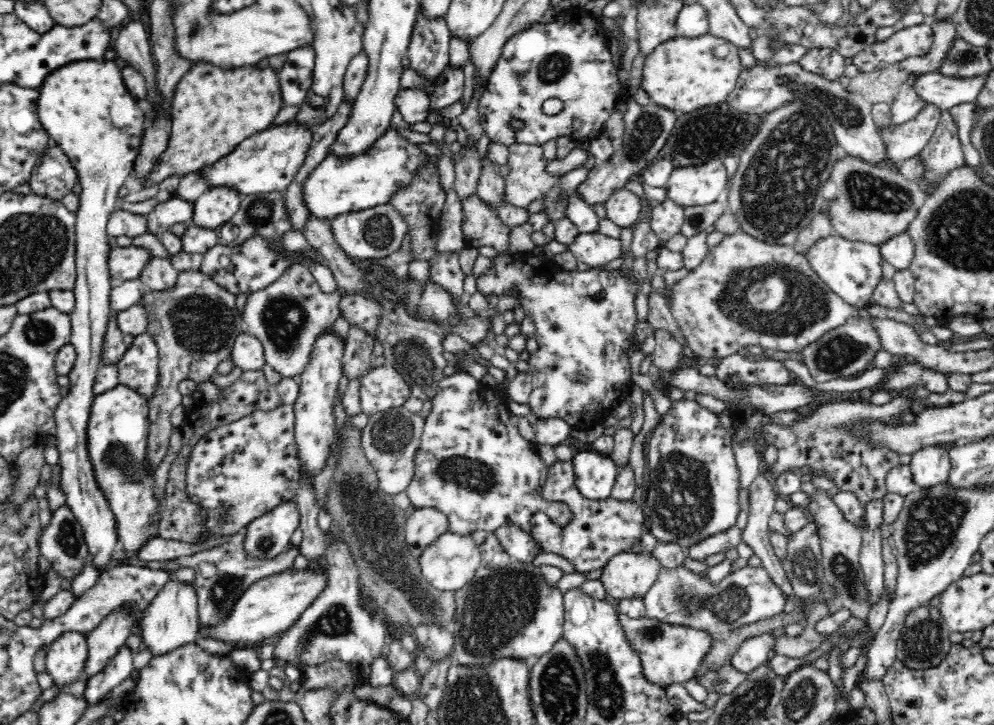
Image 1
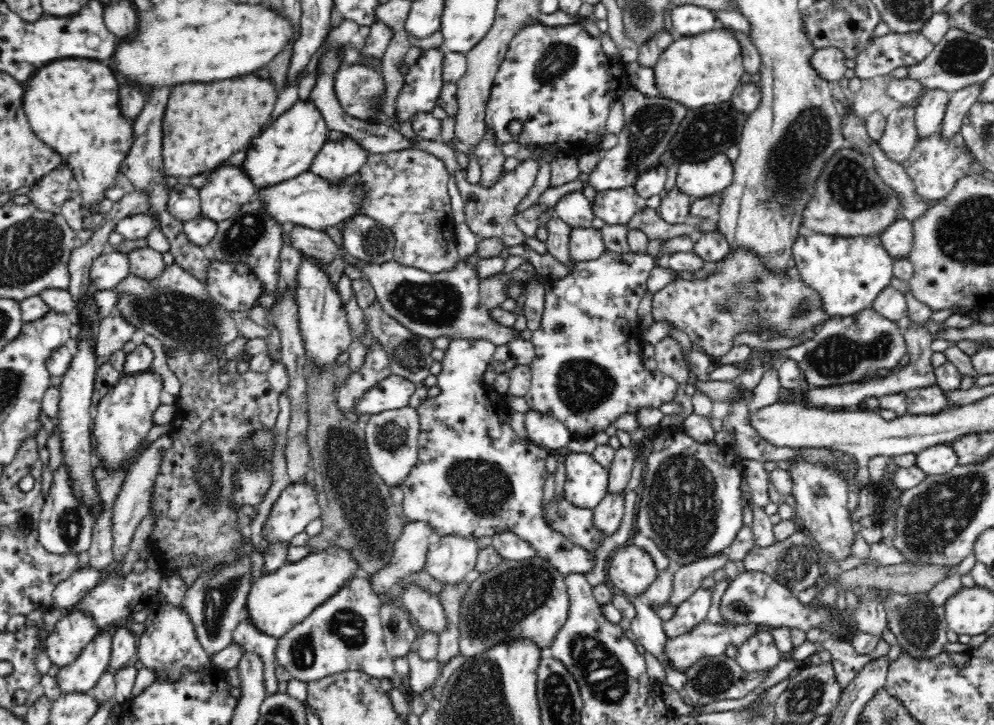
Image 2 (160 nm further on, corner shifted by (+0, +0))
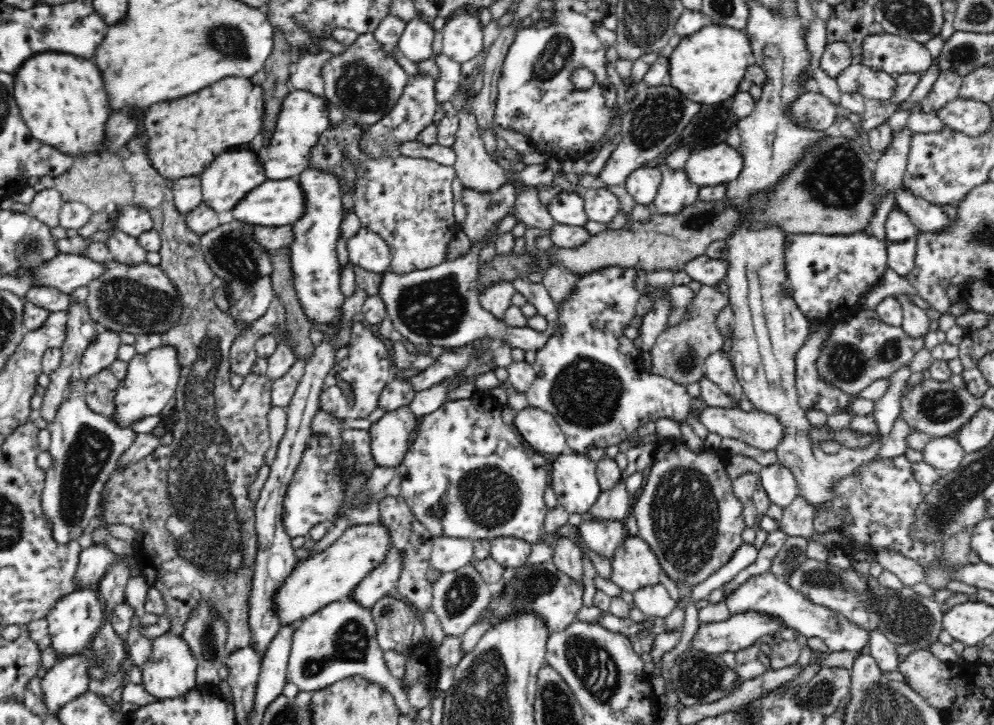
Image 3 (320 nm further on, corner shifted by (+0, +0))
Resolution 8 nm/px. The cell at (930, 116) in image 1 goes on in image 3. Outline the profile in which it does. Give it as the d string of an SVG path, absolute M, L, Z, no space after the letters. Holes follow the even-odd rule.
M942 71L933 84L928 96L921 101L921 110L924 112L936 112L936 108L944 106L946 102L954 100L959 95L963 77L956 71Z

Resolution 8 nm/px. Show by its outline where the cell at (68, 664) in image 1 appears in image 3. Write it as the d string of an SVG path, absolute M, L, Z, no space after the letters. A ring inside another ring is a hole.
M96 587L77 588L74 592L62 596L60 600L56 600L46 618L49 626L51 645L54 647L55 652L73 655L85 652L89 646L90 638L100 628L103 616L103 601Z

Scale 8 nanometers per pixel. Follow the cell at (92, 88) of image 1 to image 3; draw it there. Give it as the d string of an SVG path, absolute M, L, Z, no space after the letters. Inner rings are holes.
M51 51L32 56L23 63L15 74L14 98L20 109L20 116L29 126L34 138L56 147L64 154L94 152L100 155L104 124L110 112L98 70L90 59L68 54L64 56Z

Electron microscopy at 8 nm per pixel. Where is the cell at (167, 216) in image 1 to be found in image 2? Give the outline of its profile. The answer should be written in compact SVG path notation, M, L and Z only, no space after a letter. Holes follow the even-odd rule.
M180 180L170 189L167 207L172 216L185 222L201 214L199 188L192 186L189 181Z

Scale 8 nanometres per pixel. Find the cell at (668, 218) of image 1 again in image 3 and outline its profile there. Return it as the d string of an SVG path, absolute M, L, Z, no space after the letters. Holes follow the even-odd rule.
M666 163L658 167L662 180L660 180L660 186L653 201L657 212L676 214L699 200L699 190L702 186L690 182L684 168L674 170Z

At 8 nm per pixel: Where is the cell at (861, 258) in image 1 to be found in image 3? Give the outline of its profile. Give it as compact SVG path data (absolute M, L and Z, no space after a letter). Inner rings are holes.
M854 233L848 235L825 235L825 234L786 234L784 240L784 271L786 271L786 277L788 277L788 282L790 284L790 289L792 290L792 297L798 305L800 312L810 319L824 319L838 322L843 318L846 310L856 306L858 300L863 300L863 296L872 290L872 286L882 278L884 270L887 266L887 245L880 242L878 238L875 238L873 235L866 235L864 233Z

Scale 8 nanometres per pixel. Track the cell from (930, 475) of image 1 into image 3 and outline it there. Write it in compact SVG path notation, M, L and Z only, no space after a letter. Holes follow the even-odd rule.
M954 434L931 439L924 448L924 461L940 472L950 472L959 468L966 452Z

